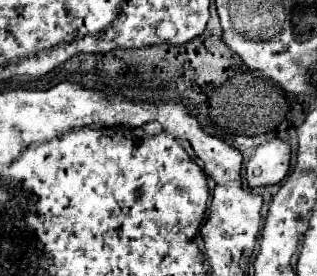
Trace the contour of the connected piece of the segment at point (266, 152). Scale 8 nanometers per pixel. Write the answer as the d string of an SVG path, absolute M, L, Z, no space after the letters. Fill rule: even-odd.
M270 138L266 144L256 148L256 154L250 158L248 170L248 186L268 186L278 184L290 170L290 144L282 138Z

